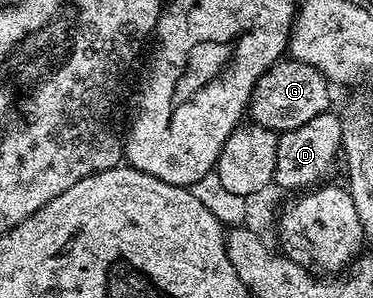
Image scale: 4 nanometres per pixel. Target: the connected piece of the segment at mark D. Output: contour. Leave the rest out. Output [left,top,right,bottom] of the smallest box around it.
[273,110,341,193]

